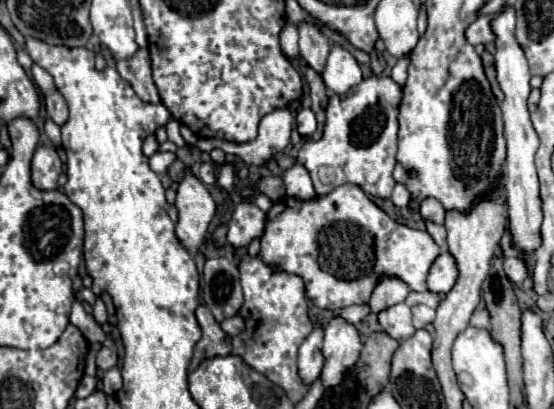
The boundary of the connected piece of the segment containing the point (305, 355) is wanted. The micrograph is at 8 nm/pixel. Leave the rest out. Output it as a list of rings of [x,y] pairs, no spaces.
[[[316,325],[314,331],[306,337],[306,341],[298,349],[298,375],[306,385],[312,385],[320,377],[322,369],[322,339],[324,331]]]

